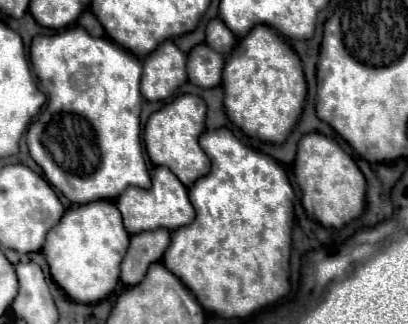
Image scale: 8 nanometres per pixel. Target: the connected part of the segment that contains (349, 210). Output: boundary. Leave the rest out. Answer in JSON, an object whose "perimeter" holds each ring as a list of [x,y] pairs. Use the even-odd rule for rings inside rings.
{"perimeter":[[[312,132],[302,136],[294,162],[294,176],[302,190],[306,214],[326,228],[342,228],[364,212],[366,180],[356,162],[340,148],[340,144],[324,134]]]}

